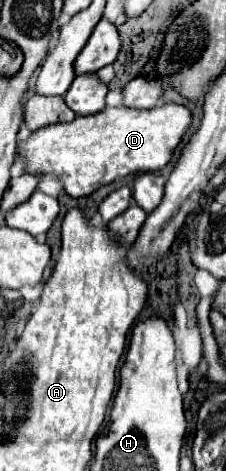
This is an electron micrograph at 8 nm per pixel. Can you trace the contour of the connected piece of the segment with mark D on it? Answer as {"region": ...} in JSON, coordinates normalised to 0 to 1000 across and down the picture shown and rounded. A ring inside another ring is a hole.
{"region":[[[602,163],[549,180],[540,202],[549,227],[469,227],[425,244],[336,244],[310,261],[239,261],[150,278],[88,304],[80,321],[106,338],[106,367],[230,367],[274,384],[283,406],[345,423],[389,418],[522,376],[717,359],[761,338],[770,316],[841,265],[832,227],[788,219],[681,227],[717,206],[717,180],[690,168]]]}

